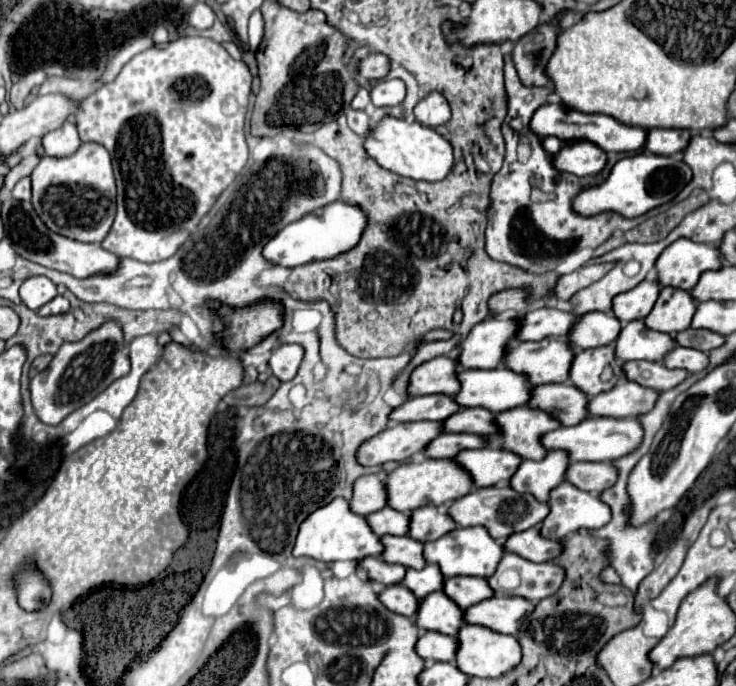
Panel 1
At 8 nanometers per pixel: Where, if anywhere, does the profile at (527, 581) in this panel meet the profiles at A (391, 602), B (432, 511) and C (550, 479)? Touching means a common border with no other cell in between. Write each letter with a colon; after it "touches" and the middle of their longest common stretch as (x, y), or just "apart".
A: apart
B: apart
C: apart

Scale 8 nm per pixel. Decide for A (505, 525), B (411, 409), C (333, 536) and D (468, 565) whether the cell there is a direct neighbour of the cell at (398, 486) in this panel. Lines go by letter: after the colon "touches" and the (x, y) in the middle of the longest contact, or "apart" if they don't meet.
A: touches (461, 496)
B: apart
C: apart
D: apart

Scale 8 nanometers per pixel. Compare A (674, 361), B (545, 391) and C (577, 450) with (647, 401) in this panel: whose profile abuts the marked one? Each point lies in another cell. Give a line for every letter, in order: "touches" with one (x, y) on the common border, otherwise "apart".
A: apart
B: touches (587, 407)
C: touches (614, 417)

